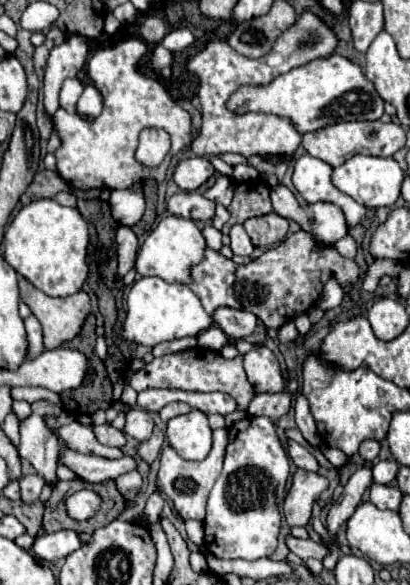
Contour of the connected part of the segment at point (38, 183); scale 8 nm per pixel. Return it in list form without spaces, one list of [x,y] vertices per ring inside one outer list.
[[[43,170],[37,172],[31,186],[25,190],[21,196],[21,202],[27,204],[31,200],[41,200],[41,198],[55,198],[59,192],[69,192],[69,184],[59,178],[57,172]]]

